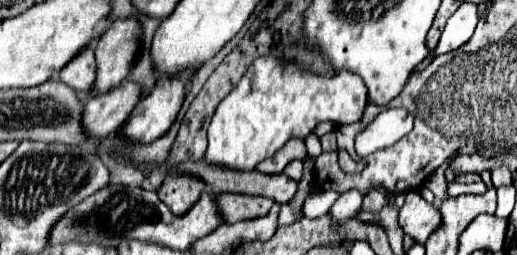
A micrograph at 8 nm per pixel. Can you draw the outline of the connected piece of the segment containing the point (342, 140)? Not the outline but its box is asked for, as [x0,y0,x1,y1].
[337,121,365,155]

